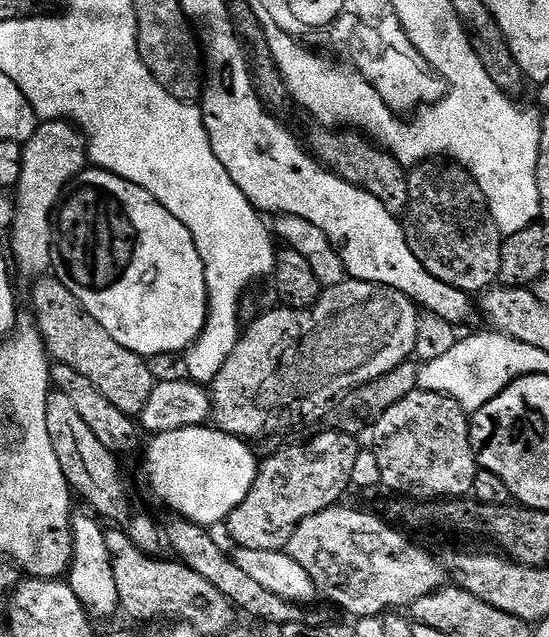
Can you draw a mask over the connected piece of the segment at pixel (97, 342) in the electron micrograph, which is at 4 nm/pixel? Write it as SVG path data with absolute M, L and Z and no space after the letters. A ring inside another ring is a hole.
M43 277L31 291L31 303L35 306L33 322L39 328L39 335L47 346L47 354L55 363L64 363L73 368L81 377L89 377L121 413L139 417L149 402L155 387L155 378L150 362L144 356L117 345L101 325L65 289L65 285L54 277Z

